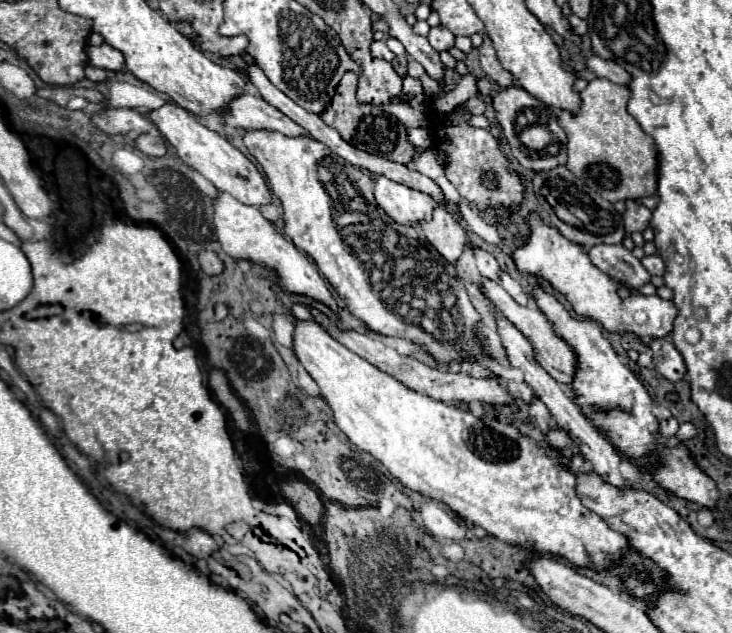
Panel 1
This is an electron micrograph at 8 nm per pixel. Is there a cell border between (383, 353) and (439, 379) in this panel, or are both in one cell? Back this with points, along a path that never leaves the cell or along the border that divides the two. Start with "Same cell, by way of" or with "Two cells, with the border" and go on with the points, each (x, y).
Same cell, by way of (439, 378)

